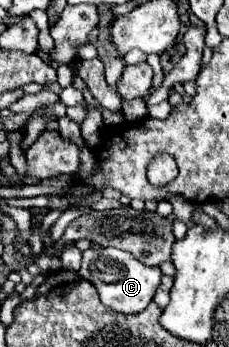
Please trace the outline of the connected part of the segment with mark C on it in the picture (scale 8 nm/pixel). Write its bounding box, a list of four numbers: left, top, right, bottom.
[78,248,162,314]

